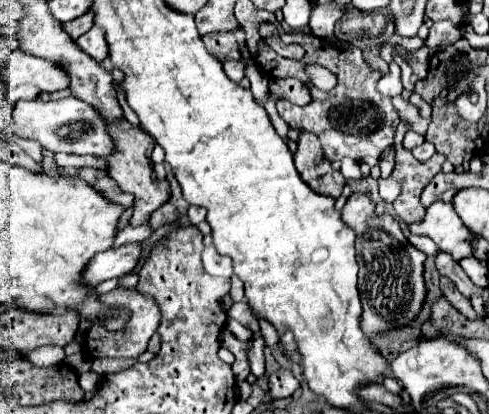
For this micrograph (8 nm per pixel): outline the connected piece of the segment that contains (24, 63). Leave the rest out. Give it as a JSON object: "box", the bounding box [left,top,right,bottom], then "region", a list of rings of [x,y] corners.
{"box":[3,50,69,92],"region":[[[13,50],[9,54],[7,64],[3,66],[3,80],[9,88],[33,84],[45,92],[57,92],[69,84],[65,72],[57,64],[33,58],[21,50]]]}

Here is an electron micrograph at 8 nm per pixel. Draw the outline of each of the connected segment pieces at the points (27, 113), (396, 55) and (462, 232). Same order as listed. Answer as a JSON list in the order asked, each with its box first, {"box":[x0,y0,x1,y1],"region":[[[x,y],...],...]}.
[{"box":[9,96,113,156],"region":[[[67,96],[61,100],[39,102],[39,100],[19,100],[13,108],[13,122],[9,124],[9,132],[21,138],[37,140],[45,150],[65,152],[65,154],[93,154],[105,156],[113,152],[113,142],[109,134],[105,134],[105,122],[89,108],[89,104]]]},{"box":[393,46,414,92],"region":[[[397,46],[397,48],[393,50],[393,62],[396,62],[401,68],[401,80],[403,87],[409,88],[413,92],[414,84],[410,81],[413,69],[401,58],[401,52],[403,52],[403,48],[401,48],[401,46]]]},{"box":[409,202,473,260],"region":[[[433,202],[421,222],[409,226],[411,234],[429,236],[439,250],[453,256],[453,260],[463,260],[473,256],[473,234],[461,222],[451,204]]]}]

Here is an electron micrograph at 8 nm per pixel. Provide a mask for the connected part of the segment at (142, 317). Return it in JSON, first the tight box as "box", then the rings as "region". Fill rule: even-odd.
{"box":[83,286,161,358],"region":[[[117,286],[115,290],[101,294],[97,300],[101,304],[105,304],[109,310],[111,308],[113,310],[123,310],[123,308],[129,310],[129,320],[117,332],[109,332],[109,328],[105,328],[105,324],[95,322],[87,332],[87,340],[85,340],[85,348],[83,348],[87,352],[87,356],[89,358],[105,358],[105,356],[107,358],[137,358],[139,354],[143,354],[149,338],[157,332],[157,326],[161,320],[161,314],[159,314],[155,300],[149,296],[141,296],[137,290],[127,290],[123,286]]]}

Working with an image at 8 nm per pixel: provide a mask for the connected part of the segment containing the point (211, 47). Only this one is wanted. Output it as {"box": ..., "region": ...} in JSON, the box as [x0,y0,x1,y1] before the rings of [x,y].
{"box":[203,32,241,62],"region":[[[217,32],[217,34],[207,34],[203,36],[205,48],[217,56],[221,62],[225,60],[239,60],[241,52],[235,42],[235,36],[231,32]]]}

